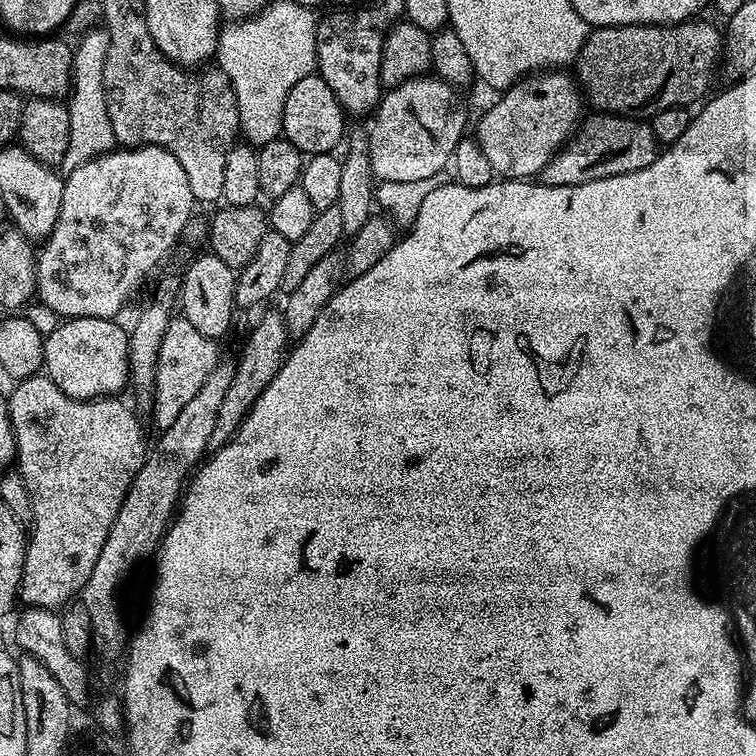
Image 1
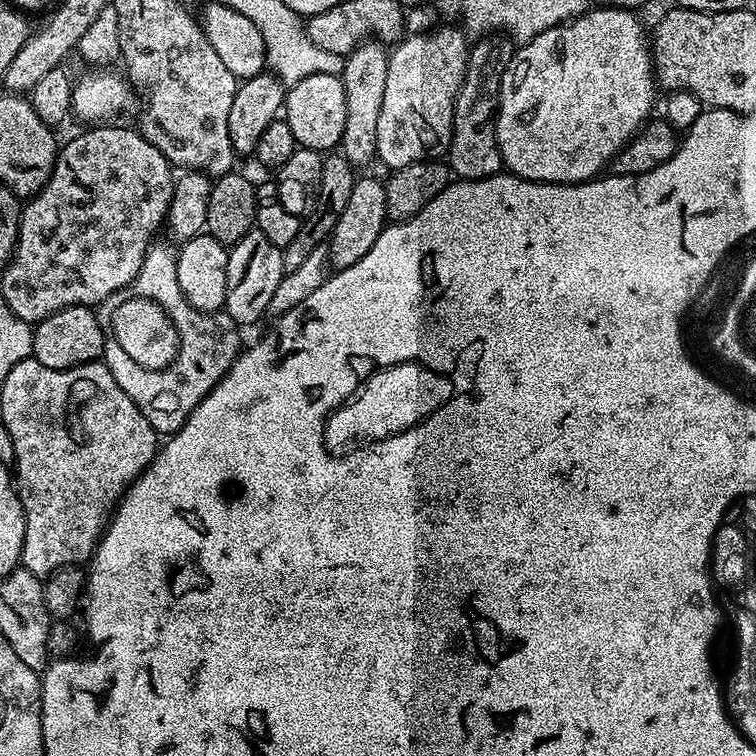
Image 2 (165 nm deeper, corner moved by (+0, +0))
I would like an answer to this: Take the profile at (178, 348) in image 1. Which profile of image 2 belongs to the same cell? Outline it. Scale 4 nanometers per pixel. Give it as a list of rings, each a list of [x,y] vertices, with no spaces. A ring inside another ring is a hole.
[[[149,244],[148,253],[144,255],[144,261],[133,279],[136,286],[128,284],[120,291],[124,298],[130,298],[130,302],[148,302],[148,310],[164,313],[166,322],[172,327],[172,334],[176,334],[174,347],[167,353],[169,356],[165,358],[164,364],[147,368],[143,359],[126,356],[122,340],[110,340],[110,321],[114,319],[114,313],[118,314],[120,304],[112,304],[111,299],[106,299],[98,305],[100,329],[104,335],[103,363],[108,365],[118,386],[130,394],[130,402],[142,410],[142,418],[150,422],[157,434],[171,434],[182,427],[194,406],[198,406],[198,402],[228,373],[242,351],[241,329],[227,312],[203,312],[186,302],[176,277],[178,254],[171,248],[173,245],[168,244]]]

